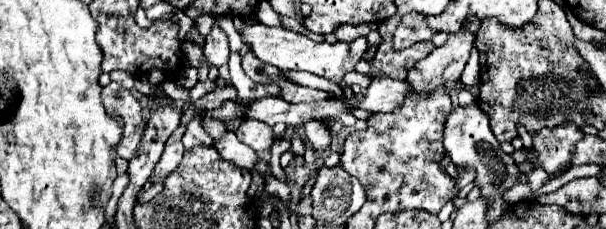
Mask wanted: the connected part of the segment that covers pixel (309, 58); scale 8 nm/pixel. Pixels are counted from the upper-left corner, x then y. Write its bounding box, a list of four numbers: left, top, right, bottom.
[233,18,369,84]

